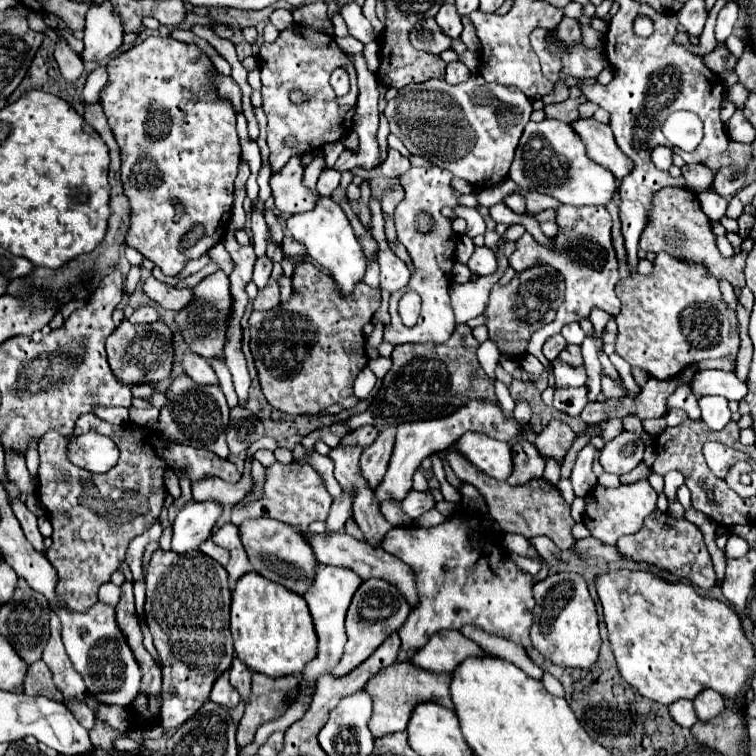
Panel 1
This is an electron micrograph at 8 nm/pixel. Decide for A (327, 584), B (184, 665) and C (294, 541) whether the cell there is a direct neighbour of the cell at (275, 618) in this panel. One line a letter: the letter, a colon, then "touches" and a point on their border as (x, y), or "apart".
A: touches (315, 633)
B: touches (229, 624)
C: touches (277, 583)

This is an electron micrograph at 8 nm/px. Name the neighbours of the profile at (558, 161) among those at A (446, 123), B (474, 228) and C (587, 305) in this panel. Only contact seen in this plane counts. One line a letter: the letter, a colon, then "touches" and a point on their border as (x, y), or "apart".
A: touches (516, 147)
B: apart
C: touches (581, 206)

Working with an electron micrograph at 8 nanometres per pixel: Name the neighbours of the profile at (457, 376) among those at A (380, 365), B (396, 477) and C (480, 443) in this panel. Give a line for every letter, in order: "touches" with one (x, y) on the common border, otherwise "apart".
A: touches (389, 368)
B: touches (449, 414)
C: apart

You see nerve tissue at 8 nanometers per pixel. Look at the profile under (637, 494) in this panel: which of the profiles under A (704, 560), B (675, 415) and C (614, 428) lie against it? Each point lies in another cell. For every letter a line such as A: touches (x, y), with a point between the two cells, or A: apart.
A: touches (637, 530)
B: apart
C: apart

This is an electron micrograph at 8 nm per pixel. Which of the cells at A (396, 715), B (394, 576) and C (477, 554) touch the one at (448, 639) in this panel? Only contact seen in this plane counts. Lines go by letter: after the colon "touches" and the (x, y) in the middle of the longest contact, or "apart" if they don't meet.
A: touches (430, 670)
B: apart
C: touches (430, 637)

